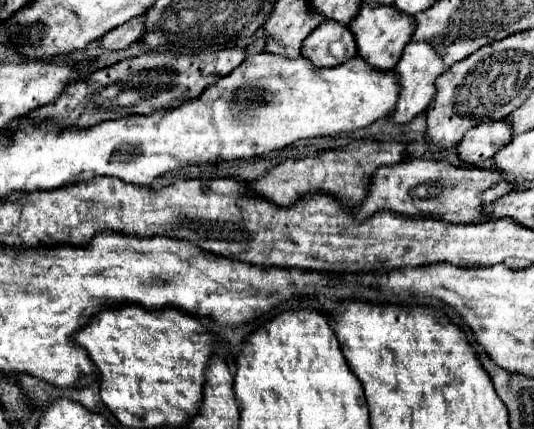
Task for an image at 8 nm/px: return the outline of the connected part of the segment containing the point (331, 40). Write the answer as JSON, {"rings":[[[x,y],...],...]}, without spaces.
{"rings":[[[326,20],[306,36],[302,56],[316,68],[334,68],[356,56],[356,40],[346,26]]]}

